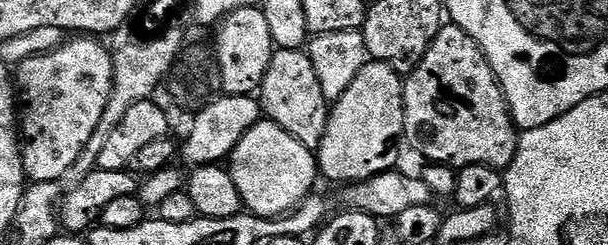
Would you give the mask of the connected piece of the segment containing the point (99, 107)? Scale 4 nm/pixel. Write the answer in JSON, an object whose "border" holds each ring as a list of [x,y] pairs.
{"border":[[[73,37],[59,50],[16,64],[21,160],[32,182],[62,179],[67,169],[79,161],[103,117],[103,109],[107,109],[113,88],[113,56],[110,48],[101,43],[93,37]]]}

